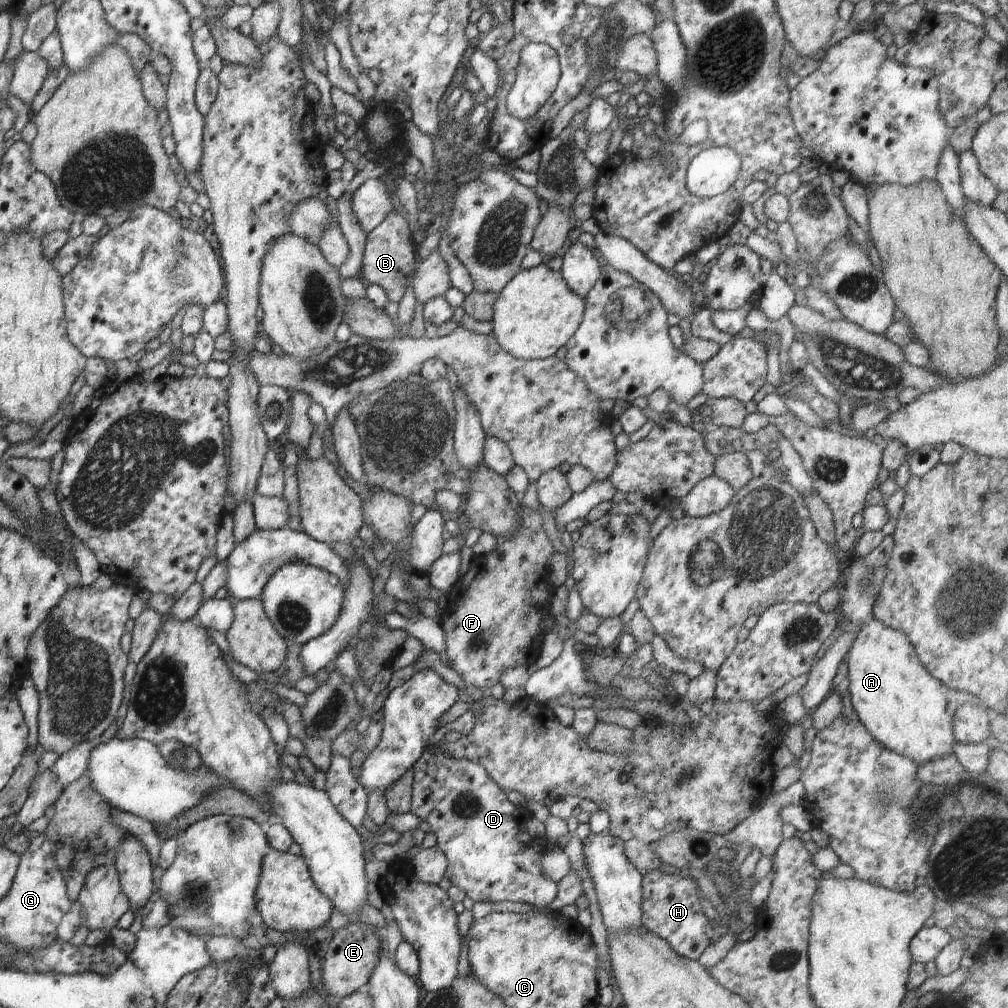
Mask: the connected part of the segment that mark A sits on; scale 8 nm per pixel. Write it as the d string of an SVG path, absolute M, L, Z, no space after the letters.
M870 618L861 626L853 640L851 649L844 655L848 664L849 691L855 717L865 726L865 729L886 748L897 752L922 766L938 756L952 754L955 738L952 728L956 709L964 703L976 705L980 699L970 693L952 690L934 678L922 666L916 651L908 642L906 635L884 626L876 618Z

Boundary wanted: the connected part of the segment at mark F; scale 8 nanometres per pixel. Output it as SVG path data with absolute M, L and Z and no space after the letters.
M520 504L519 529L515 530L512 538L496 537L496 548L483 556L475 556L466 574L458 580L440 621L445 634L449 664L467 685L489 692L490 688L499 682L505 670L537 661L543 638L548 632L546 628L541 627L547 610L544 606L540 606L540 610L536 608L532 592L538 584L538 576L546 576L546 568L549 568L546 582L553 585L550 580L550 559L554 553L552 541L548 539L544 529L542 515L536 508L531 509Z

